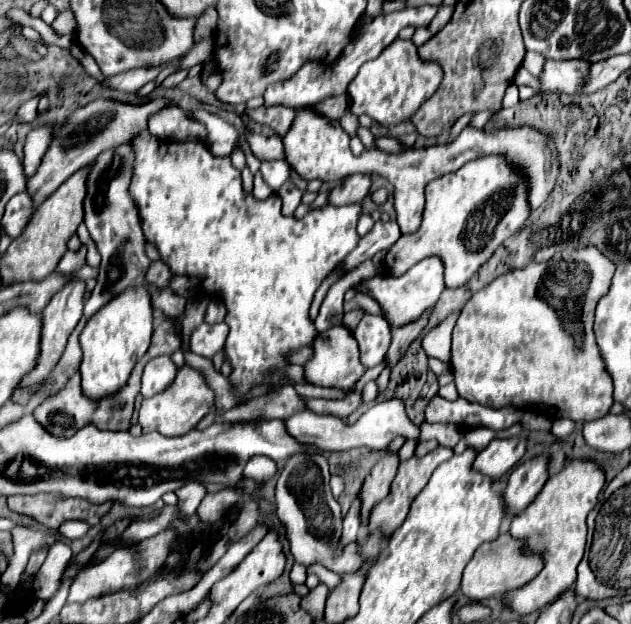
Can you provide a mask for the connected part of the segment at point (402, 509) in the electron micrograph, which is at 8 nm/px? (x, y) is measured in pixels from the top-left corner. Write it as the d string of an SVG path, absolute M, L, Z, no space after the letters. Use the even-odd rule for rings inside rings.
M436 447L434 451L430 451L430 453L424 455L424 457L412 457L412 459L408 459L408 461L402 461L400 467L398 467L398 475L396 475L394 481L392 481L392 487L390 487L388 497L382 499L380 503L376 503L376 505L372 507L372 511L370 511L370 517L368 517L368 533L380 529L382 535L384 535L384 539L388 539L388 537L404 523L404 519L406 519L406 515L408 515L408 509L410 509L410 503L412 503L414 497L424 489L424 485L428 483L428 479L430 479L430 475L434 473L434 469L436 469L440 463L448 461L452 455L454 455L452 449L448 449L448 447Z

